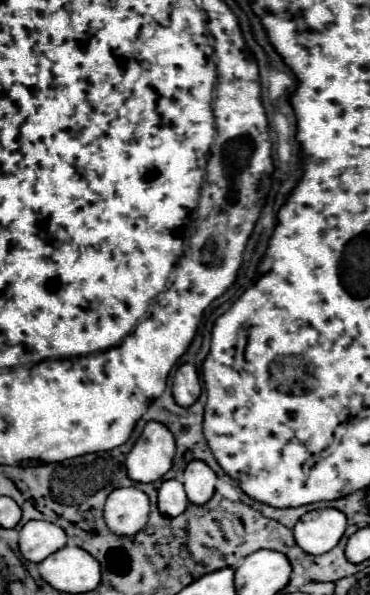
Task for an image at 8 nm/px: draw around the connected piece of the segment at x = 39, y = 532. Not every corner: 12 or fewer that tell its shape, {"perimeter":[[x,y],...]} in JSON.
{"perimeter":[[31,520],[21,528],[19,550],[41,562],[67,544],[51,522]]}

